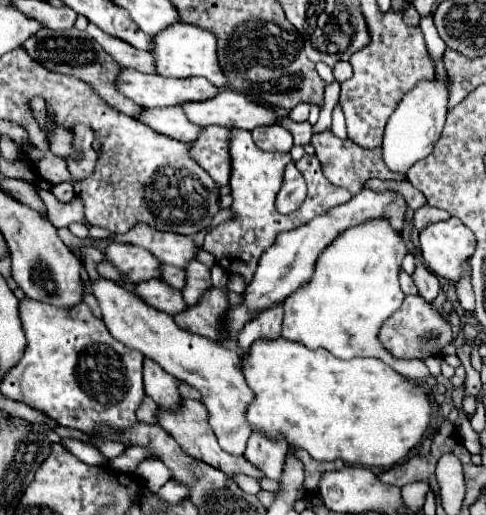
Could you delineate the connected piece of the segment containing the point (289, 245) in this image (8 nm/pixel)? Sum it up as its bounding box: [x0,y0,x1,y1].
[222,190,406,340]

